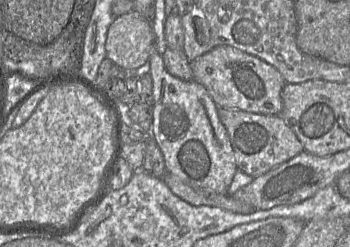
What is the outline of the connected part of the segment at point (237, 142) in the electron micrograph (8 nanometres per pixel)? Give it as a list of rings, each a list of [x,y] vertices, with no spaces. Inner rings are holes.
[[[218,108],[235,156],[237,169],[255,178],[304,151],[296,134],[279,115],[262,115],[242,110]]]

